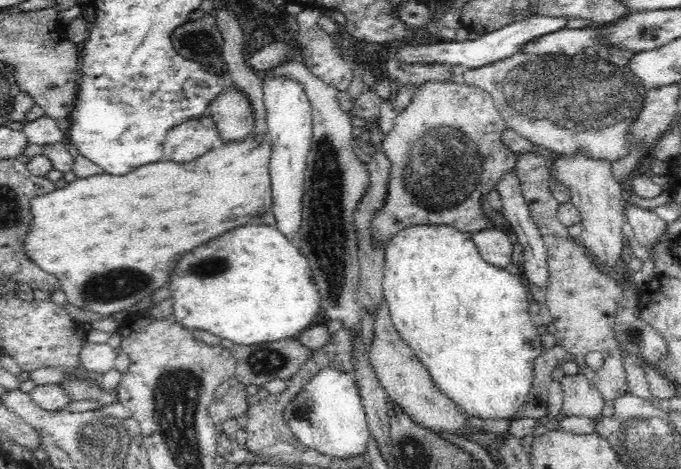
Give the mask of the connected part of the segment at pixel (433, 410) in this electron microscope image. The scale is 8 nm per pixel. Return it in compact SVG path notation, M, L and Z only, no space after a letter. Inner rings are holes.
M385 299L380 302L378 316L375 317L374 335L369 351L370 364L373 366L378 382L384 387L387 396L397 403L402 413L416 420L420 426L425 426L431 430L440 430L440 432L450 434L468 433L468 416L456 409L450 398L444 396L441 390L434 386L429 370L402 341L395 330L392 319L390 319Z

